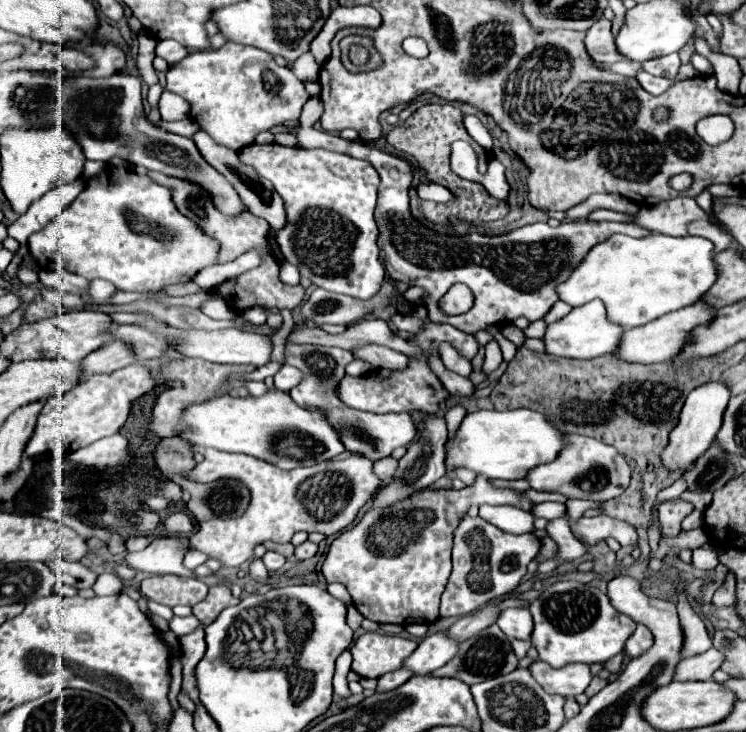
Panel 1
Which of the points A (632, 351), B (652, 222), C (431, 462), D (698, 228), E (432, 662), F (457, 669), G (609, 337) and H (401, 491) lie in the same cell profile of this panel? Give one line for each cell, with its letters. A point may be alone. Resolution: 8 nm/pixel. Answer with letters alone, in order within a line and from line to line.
A
B D
C H
E
F
G

